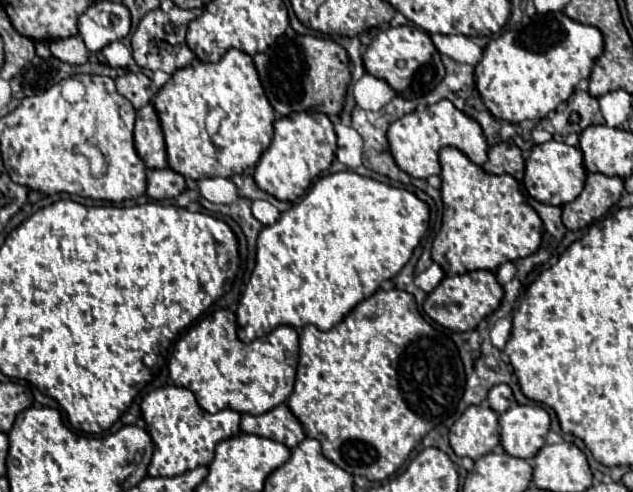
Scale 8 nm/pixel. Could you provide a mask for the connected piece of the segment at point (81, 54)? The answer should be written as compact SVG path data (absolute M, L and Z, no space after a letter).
M79 36L49 42L49 48L51 48L51 54L55 58L59 58L71 66L79 66L79 64L89 62L89 52L87 52L87 48Z

